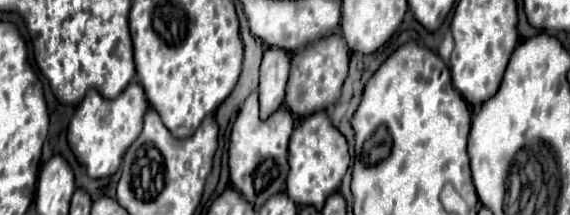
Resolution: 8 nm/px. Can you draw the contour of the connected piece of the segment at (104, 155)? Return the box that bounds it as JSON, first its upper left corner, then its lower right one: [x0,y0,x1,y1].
[68,82,148,178]

